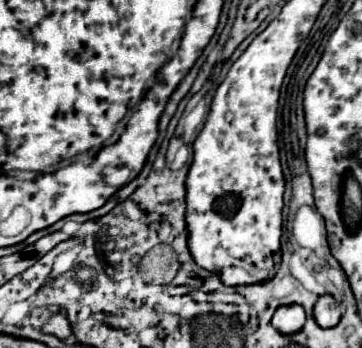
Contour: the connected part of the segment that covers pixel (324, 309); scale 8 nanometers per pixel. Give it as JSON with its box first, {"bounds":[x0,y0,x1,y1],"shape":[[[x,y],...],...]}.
{"bounds":[313,294,341,328],"shape":[[[325,294],[317,300],[313,316],[321,328],[333,328],[341,320],[341,310],[339,310],[339,304],[335,302],[335,298]]]}

